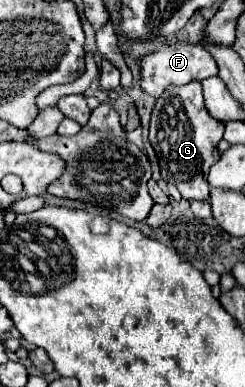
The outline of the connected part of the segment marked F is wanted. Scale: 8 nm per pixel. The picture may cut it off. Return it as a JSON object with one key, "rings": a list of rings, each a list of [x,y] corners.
{"rings":[[[172,39],[172,41],[164,43],[160,49],[152,51],[140,59],[138,85],[144,93],[158,99],[168,85],[184,85],[184,83],[192,83],[192,81],[202,81],[212,75],[218,75],[216,61],[212,59],[212,55],[208,51],[204,51],[204,47],[200,43],[190,43],[188,39],[182,39],[182,41]]]}

